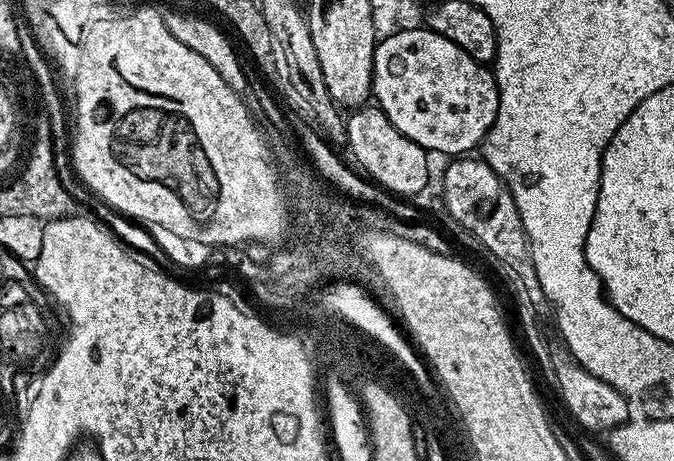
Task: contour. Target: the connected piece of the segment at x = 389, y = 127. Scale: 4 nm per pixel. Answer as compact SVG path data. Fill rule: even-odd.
M361 106L349 111L347 121L346 148L356 155L356 160L361 164L363 175L368 180L375 182L386 192L397 198L414 198L428 184L428 159L429 153L422 146L418 146L410 138L406 138L392 125L390 118L386 118L384 111L378 106Z

